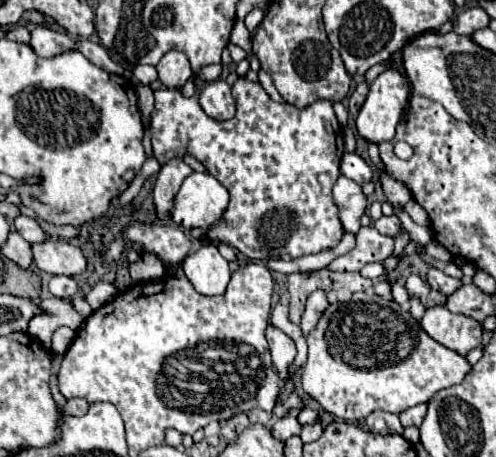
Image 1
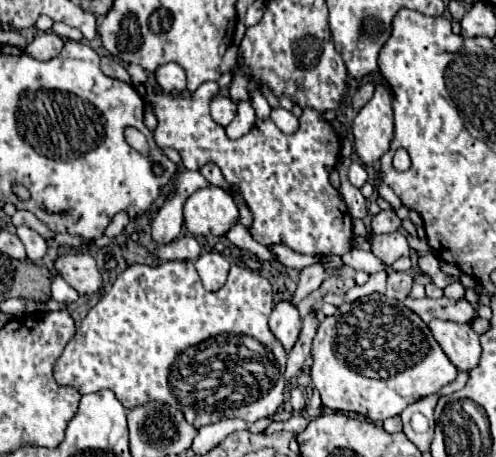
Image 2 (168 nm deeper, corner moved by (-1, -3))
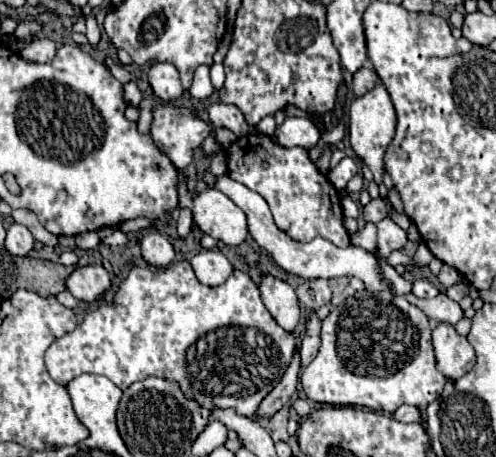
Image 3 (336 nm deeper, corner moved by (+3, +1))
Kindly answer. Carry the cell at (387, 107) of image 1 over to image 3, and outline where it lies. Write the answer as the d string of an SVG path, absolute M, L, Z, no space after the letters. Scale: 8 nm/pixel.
M378 81L374 89L370 89L364 97L354 99L354 103L350 105L350 123L348 123L348 137L350 137L350 145L356 153L356 157L360 157L374 173L374 181L378 181L378 185L382 183L382 155L384 149L390 145L392 137L394 137L394 129L396 129L396 113L394 113L394 105L390 101L388 91L382 87L382 83Z

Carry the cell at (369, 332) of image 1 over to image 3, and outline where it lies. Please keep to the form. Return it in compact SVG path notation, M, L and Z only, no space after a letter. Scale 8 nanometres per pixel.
M358 291L352 297L348 297L342 305L334 307L330 311L330 315L322 321L322 329L320 329L320 349L316 359L302 371L300 375L300 383L304 387L304 393L308 395L308 399L318 401L318 403L330 403L330 405L362 405L374 411L384 411L384 413L392 413L396 407L400 405L416 405L416 407L426 407L432 401L436 401L440 397L440 391L446 383L446 377L438 371L436 365L436 357L434 357L434 347L432 347L432 339L430 339L430 323L428 317L412 303L406 301L406 297L398 297L390 291L378 291L378 293L370 293L370 291Z

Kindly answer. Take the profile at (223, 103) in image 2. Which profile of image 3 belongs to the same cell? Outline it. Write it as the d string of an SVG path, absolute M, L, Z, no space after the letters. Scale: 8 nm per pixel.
M214 103L210 109L210 123L214 127L226 127L232 133L236 133L236 137L246 135L248 131L252 131L252 127L244 121L244 115L240 113L240 109L236 105L226 105L226 103Z

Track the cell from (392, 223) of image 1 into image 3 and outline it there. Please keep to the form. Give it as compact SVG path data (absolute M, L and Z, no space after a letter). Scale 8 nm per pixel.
M372 199L366 207L364 207L364 219L368 223L380 223L384 217L388 215L386 211L386 203L382 199Z

